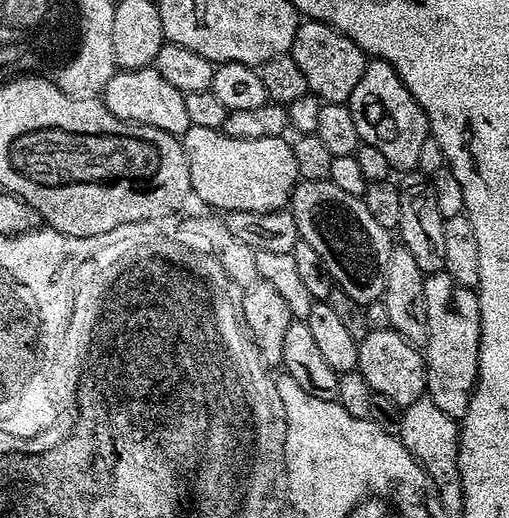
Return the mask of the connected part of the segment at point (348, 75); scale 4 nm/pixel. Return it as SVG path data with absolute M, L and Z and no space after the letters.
M310 19L298 23L291 57L299 68L299 74L305 79L306 89L318 101L326 104L345 104L351 90L355 90L367 63L365 53L340 32L334 31L328 24Z

